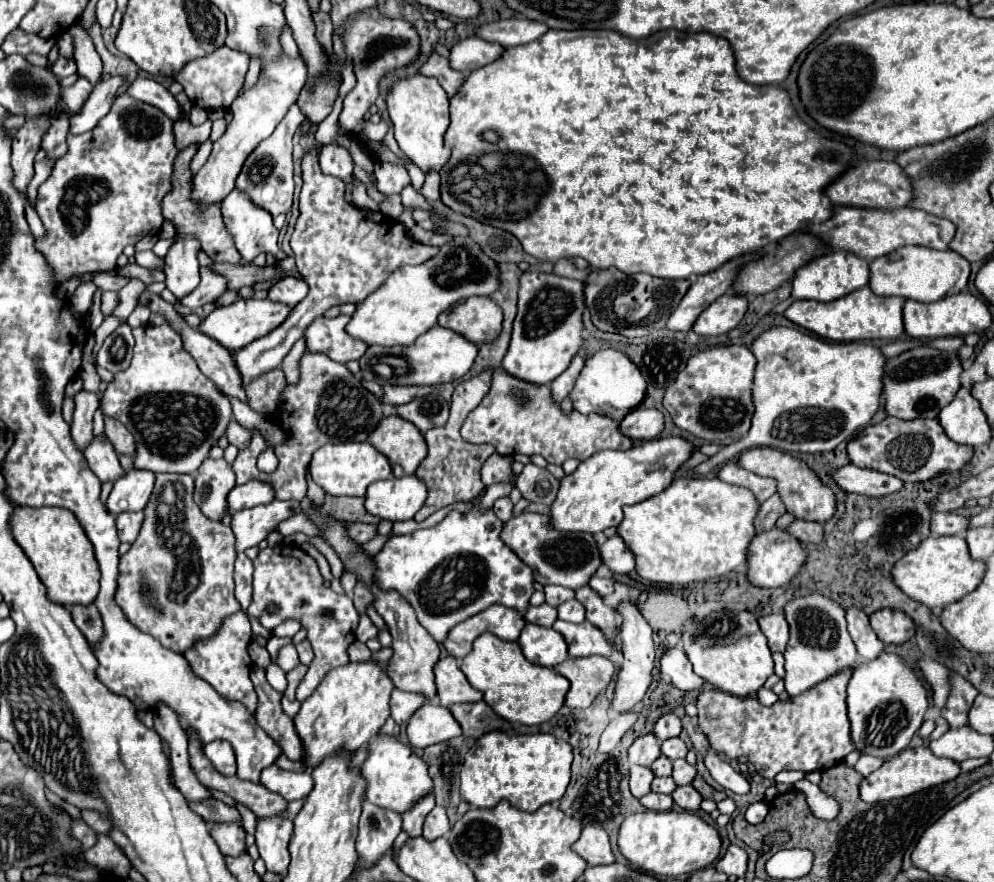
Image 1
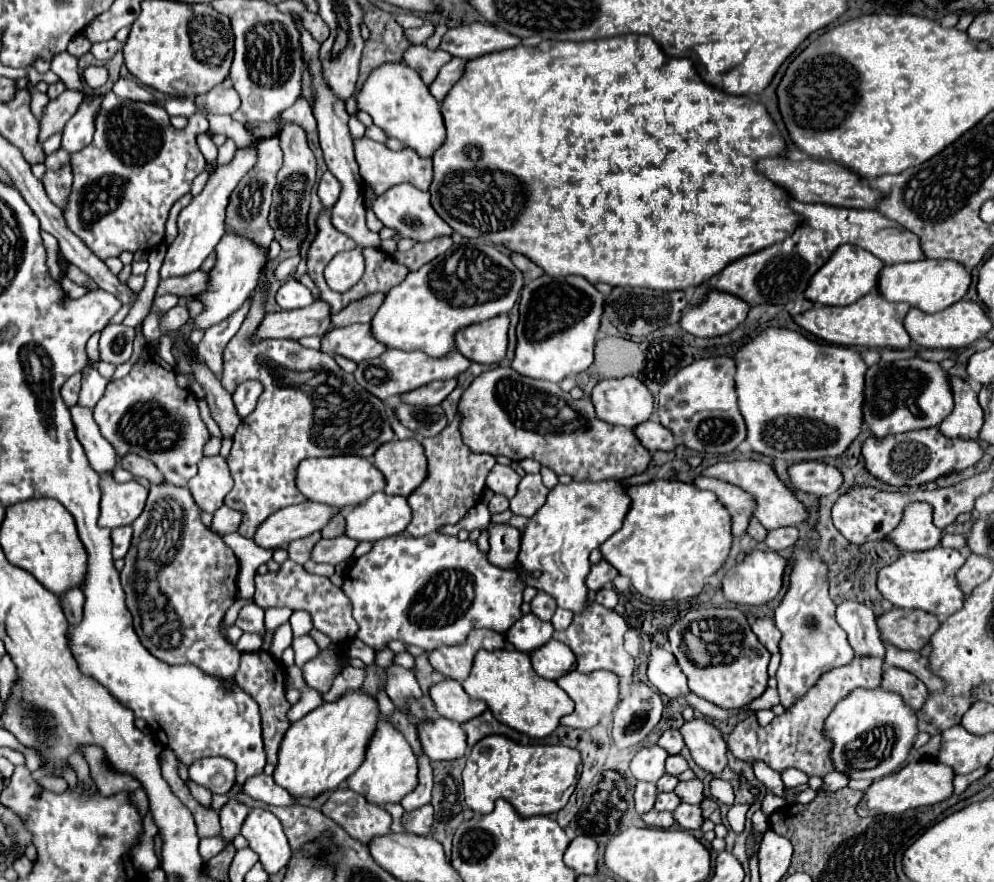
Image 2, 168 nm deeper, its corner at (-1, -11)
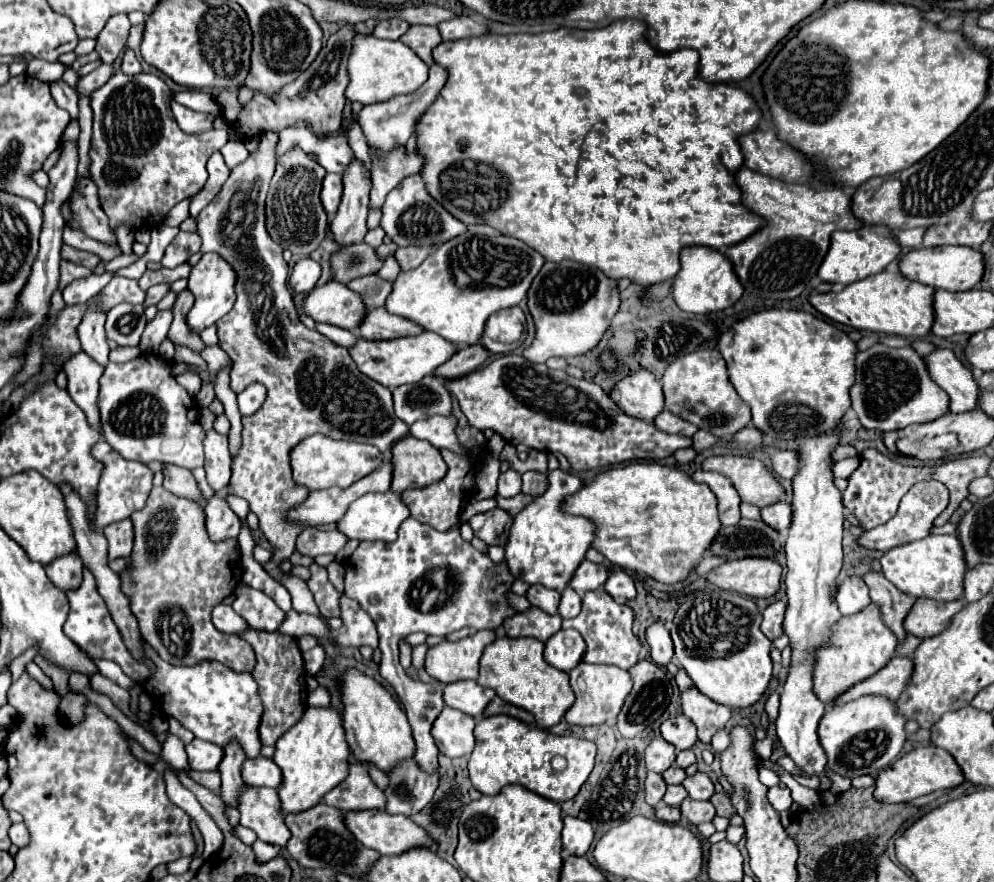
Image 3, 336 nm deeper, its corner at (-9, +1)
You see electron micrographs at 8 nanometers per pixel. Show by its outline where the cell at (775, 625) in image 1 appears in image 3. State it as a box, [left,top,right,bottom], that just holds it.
[761,600,787,640]

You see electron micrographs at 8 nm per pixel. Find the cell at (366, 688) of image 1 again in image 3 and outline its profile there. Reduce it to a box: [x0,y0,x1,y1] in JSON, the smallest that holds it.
[273,708,351,814]

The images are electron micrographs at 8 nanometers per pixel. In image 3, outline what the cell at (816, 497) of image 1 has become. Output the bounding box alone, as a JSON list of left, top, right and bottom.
[701,454,785,508]

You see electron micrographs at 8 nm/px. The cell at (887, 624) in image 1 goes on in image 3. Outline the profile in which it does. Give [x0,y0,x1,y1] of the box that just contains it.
[905,598,963,638]

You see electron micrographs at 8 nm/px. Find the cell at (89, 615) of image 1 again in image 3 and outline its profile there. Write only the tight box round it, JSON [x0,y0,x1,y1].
[45,552,83,592]

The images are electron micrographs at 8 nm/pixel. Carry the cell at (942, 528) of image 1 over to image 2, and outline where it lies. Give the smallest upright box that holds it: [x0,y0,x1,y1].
[887,502,945,552]

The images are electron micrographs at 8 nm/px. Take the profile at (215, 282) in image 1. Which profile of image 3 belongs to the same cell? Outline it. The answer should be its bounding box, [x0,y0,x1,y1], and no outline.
[139,310,171,354]

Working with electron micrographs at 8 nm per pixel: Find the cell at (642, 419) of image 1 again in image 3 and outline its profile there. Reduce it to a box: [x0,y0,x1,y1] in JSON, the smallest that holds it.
[655,410,699,436]

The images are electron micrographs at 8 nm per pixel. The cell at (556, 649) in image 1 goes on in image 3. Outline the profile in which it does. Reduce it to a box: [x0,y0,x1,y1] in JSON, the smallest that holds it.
[545,630,583,672]

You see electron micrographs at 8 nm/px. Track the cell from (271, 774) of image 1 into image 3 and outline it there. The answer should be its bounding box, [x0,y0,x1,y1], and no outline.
[241,756,281,788]

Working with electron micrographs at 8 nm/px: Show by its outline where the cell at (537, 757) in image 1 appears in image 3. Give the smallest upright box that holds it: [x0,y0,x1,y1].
[469,714,595,800]

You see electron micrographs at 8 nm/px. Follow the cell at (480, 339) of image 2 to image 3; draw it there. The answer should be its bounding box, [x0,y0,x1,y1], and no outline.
[481,306,525,354]

